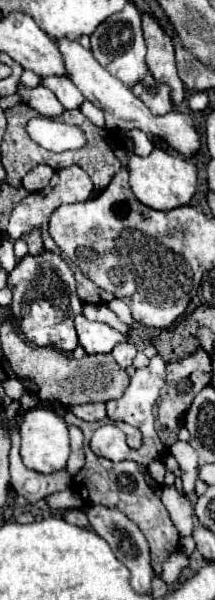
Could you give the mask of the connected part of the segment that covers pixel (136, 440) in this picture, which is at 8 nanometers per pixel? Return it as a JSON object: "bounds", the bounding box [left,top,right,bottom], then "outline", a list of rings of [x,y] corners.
{"bounds":[118,423,142,449],"outline":[[[118,423],[118,427],[128,435],[128,445],[130,445],[130,449],[138,449],[138,447],[142,445],[142,435],[140,435],[140,431],[138,431],[136,427],[130,427],[130,425],[126,425],[126,423]]]}

